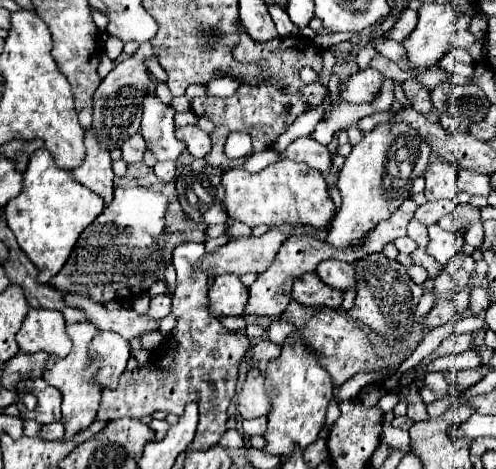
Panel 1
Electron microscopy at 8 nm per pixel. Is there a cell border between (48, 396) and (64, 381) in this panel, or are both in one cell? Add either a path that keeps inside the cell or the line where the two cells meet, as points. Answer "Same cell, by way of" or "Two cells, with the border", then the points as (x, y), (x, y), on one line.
Two cells, with the border (42, 378), (45, 380), (45, 383), (47, 383), (47, 385), (50, 385), (51, 387), (56, 387), (61, 392), (62, 419), (60, 420), (60, 422)

